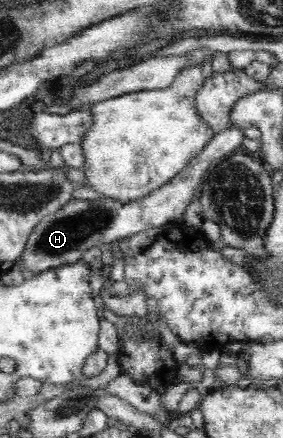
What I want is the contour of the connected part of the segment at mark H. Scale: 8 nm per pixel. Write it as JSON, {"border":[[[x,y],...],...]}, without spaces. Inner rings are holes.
{"border":[[[233,123],[218,131],[206,144],[205,149],[168,184],[162,185],[141,199],[126,202],[108,197],[95,199],[95,201],[72,199],[55,213],[45,216],[35,228],[33,235],[29,237],[25,253],[18,260],[19,264],[25,266],[26,275],[24,277],[49,268],[77,263],[81,260],[82,253],[89,251],[95,245],[111,247],[120,240],[128,239],[140,231],[161,227],[171,221],[180,222],[209,165],[221,157],[225,158],[225,155],[229,155],[229,153],[241,151],[243,145],[245,145],[244,129]]]}

